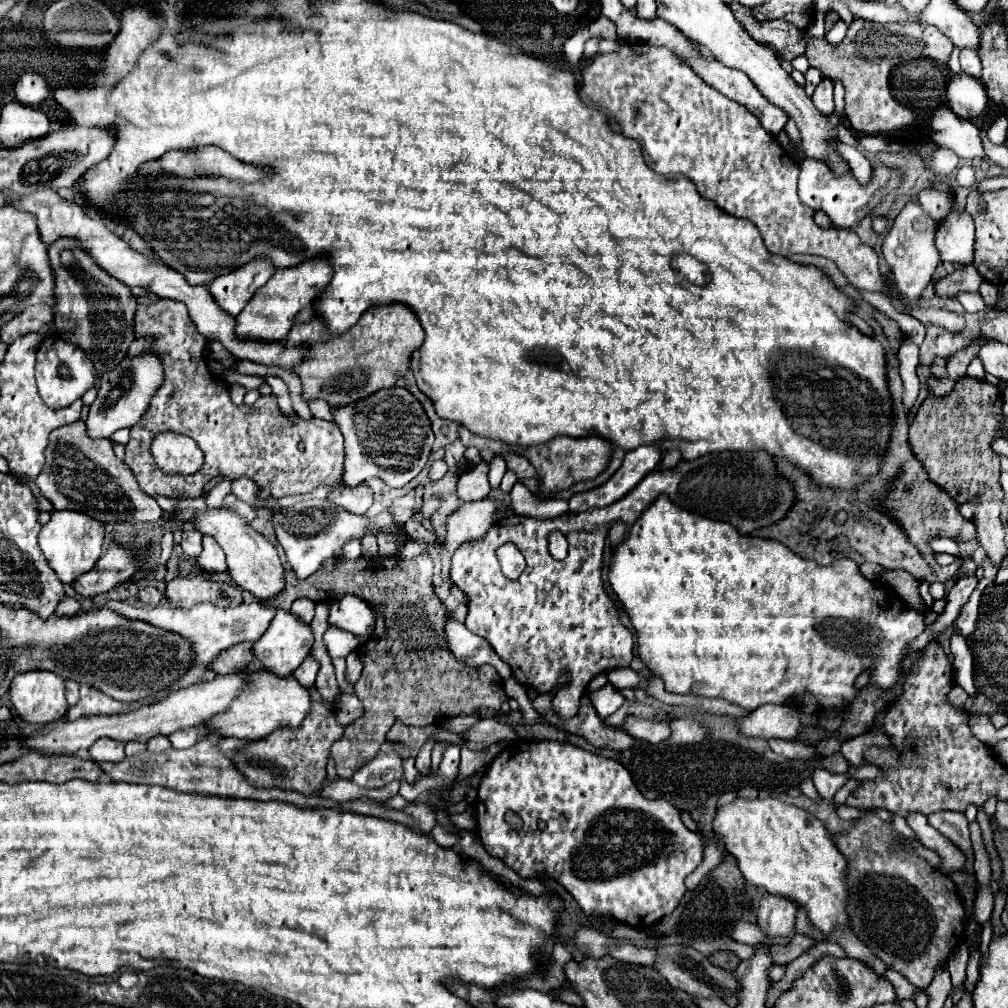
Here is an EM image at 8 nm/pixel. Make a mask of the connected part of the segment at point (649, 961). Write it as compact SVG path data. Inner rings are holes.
M622 945L620 949L610 951L610 955L618 961L634 963L634 965L646 965L646 967L654 967L654 961L656 961L656 949L638 947L638 945Z

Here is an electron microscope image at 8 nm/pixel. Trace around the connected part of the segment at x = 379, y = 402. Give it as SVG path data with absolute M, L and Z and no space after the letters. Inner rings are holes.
M380 389L368 395L368 399L360 399L360 403L334 407L332 415L346 439L346 485L358 485L368 477L380 477L392 487L402 487L428 463L428 455L434 445L434 433L422 403L408 389Z

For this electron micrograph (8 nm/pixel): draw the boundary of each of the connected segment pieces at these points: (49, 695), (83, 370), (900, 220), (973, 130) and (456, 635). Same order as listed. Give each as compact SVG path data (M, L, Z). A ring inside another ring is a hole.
M28 671L28 675L16 675L10 685L10 701L16 715L30 723L50 723L66 715L66 683L64 677L52 675L52 671Z
M52 333L46 335L38 347L38 357L36 357L36 383L38 383L38 393L44 399L44 403L52 409L68 407L76 399L80 399L88 389L96 385L96 369L88 353L80 351L74 343L64 343L60 335Z
M906 203L900 215L894 219L894 225L887 234L883 246L883 256L892 271L894 287L898 289L900 297L908 303L916 303L924 291L924 287L932 281L932 273L940 263L938 249L934 245L934 231L938 221L926 215L918 203Z
M940 107L934 111L930 137L940 147L952 149L962 159L968 159L968 161L986 159L986 151L980 139L980 129L968 119L954 115L952 109L948 107Z
M448 619L446 627L444 627L444 635L446 635L446 643L448 649L452 651L452 655L466 665L478 667L478 665L492 665L504 681L508 681L512 677L508 663L504 663L496 651L492 651L492 647L488 645L486 639L480 639L478 635L474 635L472 631L468 631L468 627L456 619Z

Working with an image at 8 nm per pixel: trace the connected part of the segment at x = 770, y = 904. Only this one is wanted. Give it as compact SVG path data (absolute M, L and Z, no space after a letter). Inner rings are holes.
M766 895L756 911L758 927L768 937L790 937L794 931L796 905L784 897Z

